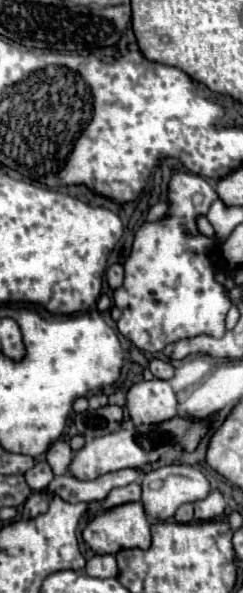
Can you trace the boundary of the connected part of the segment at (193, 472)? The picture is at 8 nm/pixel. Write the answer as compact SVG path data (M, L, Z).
M180 466L180 468L160 468L160 474L146 474L142 480L142 504L146 514L152 520L172 520L174 512L186 502L204 500L212 492L208 478L194 466Z

